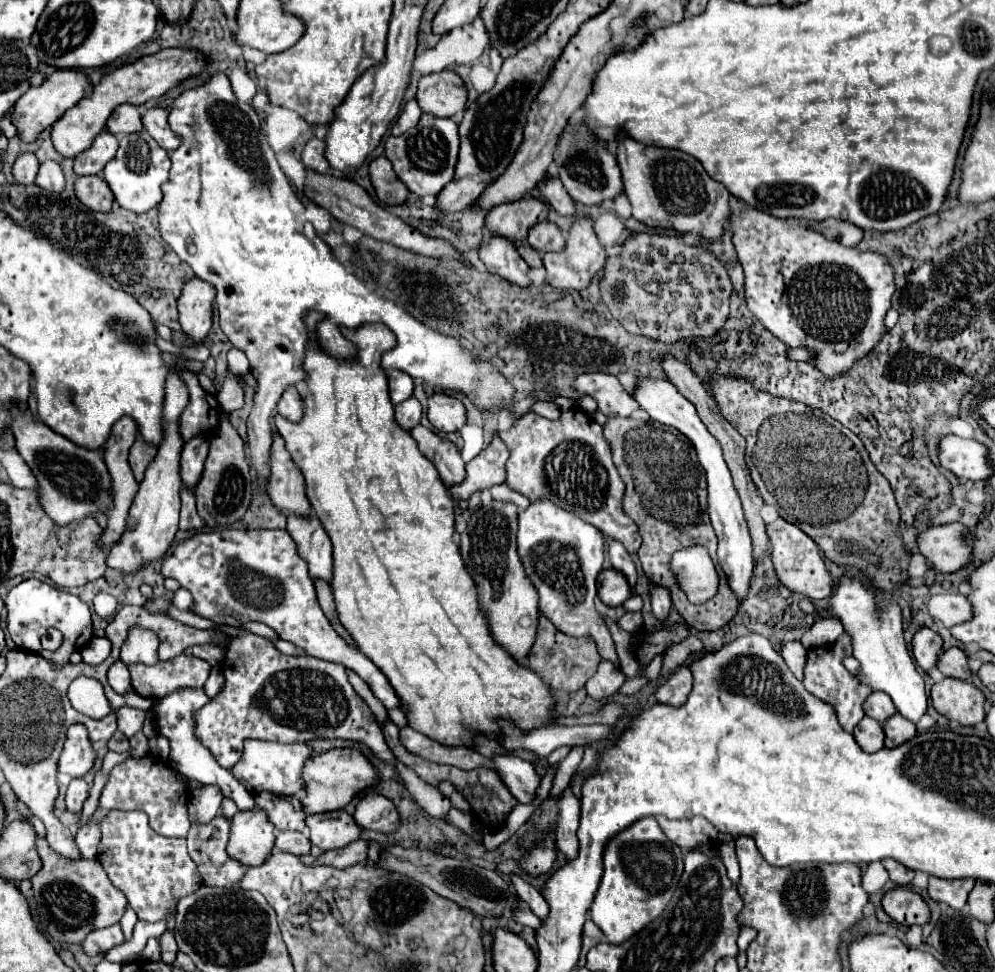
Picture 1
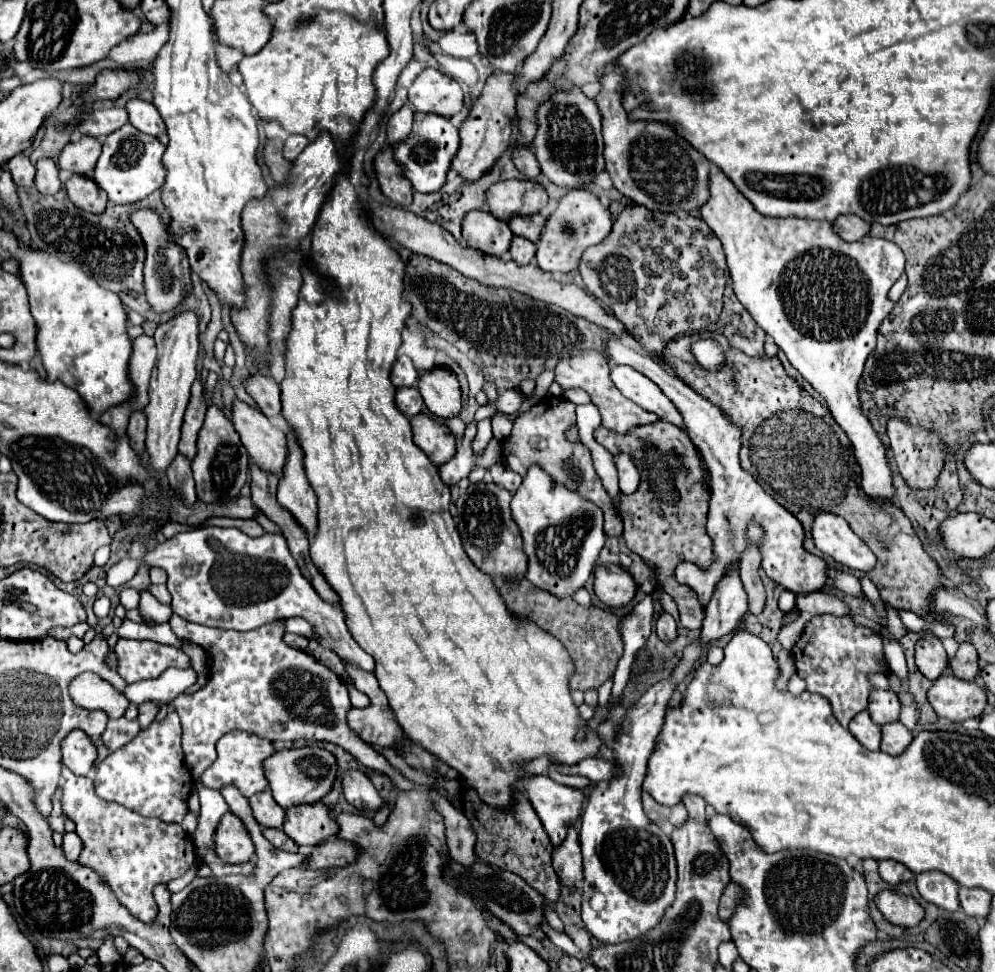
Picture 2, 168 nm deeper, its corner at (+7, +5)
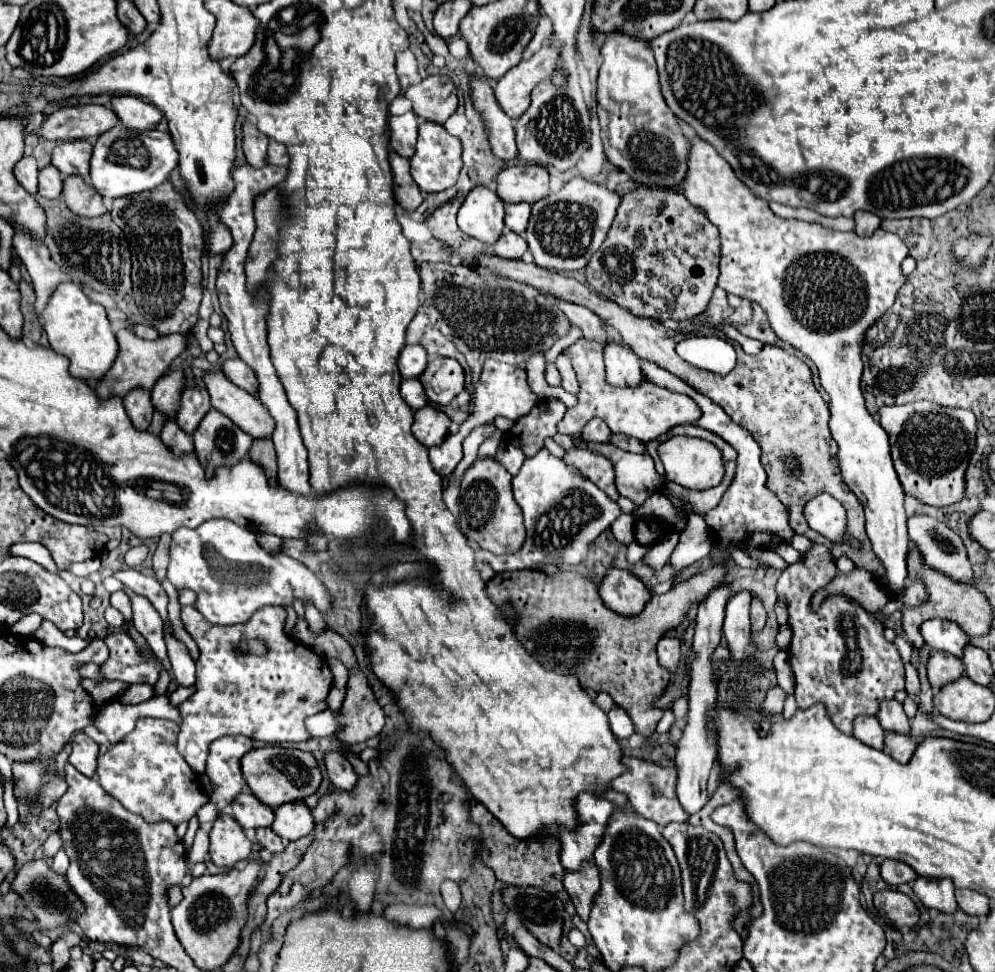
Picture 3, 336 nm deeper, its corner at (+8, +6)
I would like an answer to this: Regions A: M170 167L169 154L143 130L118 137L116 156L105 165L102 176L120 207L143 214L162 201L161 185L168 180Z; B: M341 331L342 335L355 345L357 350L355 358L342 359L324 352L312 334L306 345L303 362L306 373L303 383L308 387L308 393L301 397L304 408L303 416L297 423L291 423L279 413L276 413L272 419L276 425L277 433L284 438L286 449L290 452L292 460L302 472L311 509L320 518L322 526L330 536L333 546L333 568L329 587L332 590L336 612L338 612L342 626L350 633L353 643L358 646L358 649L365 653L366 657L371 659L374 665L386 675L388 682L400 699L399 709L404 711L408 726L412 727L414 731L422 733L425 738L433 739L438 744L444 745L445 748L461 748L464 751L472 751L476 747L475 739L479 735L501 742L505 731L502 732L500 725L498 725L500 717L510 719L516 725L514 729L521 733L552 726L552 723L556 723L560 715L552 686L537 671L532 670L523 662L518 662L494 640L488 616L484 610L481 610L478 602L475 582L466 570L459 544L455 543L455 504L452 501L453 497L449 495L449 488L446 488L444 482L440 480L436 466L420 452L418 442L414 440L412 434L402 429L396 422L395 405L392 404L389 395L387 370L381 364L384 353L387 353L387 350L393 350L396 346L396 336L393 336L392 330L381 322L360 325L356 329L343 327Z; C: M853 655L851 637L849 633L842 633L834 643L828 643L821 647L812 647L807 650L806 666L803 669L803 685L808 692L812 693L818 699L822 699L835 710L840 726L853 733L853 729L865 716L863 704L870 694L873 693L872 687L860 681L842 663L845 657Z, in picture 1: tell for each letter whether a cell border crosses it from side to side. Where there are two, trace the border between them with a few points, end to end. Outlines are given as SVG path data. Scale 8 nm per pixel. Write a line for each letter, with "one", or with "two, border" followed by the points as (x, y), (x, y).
A: one
B: one
C: one

